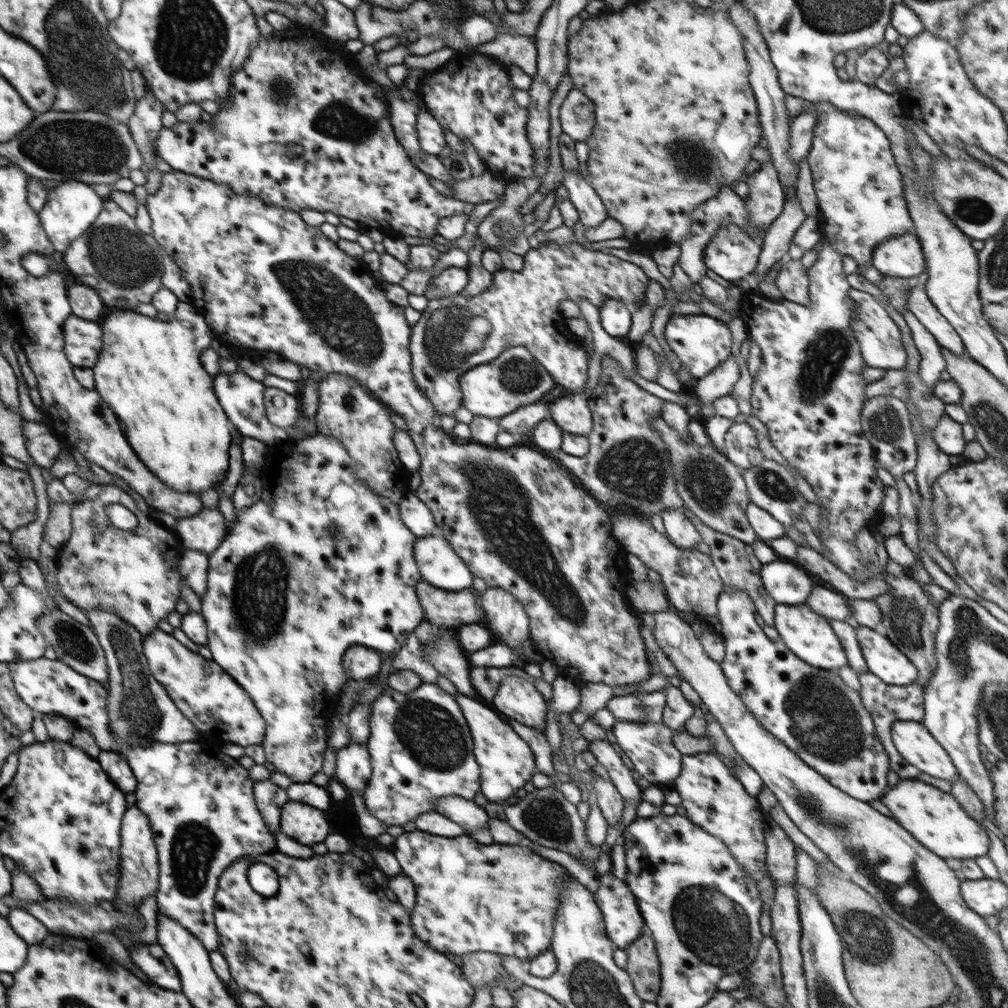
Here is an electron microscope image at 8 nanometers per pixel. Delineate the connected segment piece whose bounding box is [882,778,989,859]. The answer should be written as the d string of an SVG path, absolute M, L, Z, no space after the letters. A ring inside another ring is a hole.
M902 779L894 788L888 788L882 796L892 818L906 828L918 842L940 858L975 859L988 852L988 834L982 826L970 818L952 793L944 793L938 788L918 779Z

